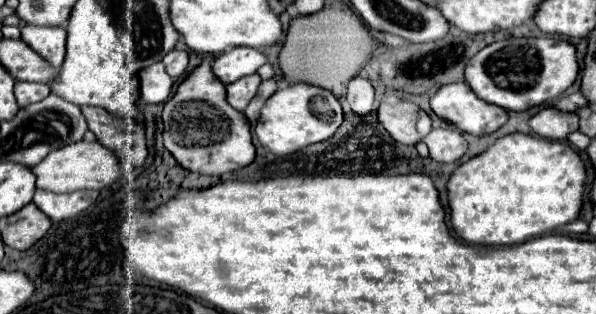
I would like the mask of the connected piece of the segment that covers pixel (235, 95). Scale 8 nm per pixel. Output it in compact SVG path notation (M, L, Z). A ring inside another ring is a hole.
M250 74L250 76L244 76L244 78L228 84L226 92L228 92L230 106L242 112L248 106L248 102L256 96L260 82L262 82L262 78L258 74Z

